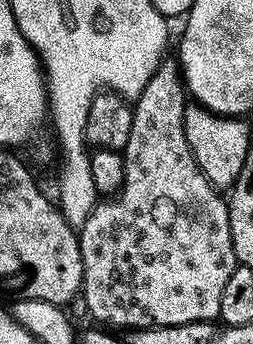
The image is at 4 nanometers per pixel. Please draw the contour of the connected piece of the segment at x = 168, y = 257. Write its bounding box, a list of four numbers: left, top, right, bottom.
[79,60,237,327]

